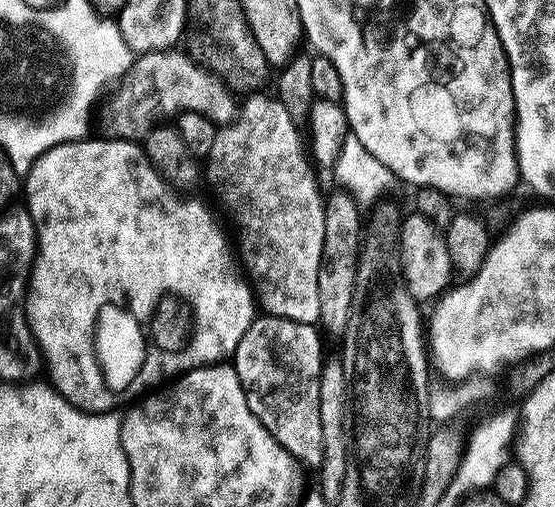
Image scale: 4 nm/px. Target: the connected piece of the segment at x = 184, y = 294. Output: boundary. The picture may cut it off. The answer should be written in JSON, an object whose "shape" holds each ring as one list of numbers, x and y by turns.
{"shape":[[112,139,89,140,64,141,51,147,42,157,35,159,29,174,23,178,23,193,29,196,27,208,37,229,37,259,33,262,33,273,29,277,23,312,29,330,33,332,33,341,41,348,43,365,47,377,48,373,50,377,48,380,57,393,86,413,108,413,116,410,116,405,124,406,148,394,166,379,176,379,192,369,212,367,232,358,235,347,239,347,239,339,247,335,247,327,251,327,254,317,258,316,259,305,253,287,239,264,234,246,233,249,229,246,216,215,203,202,189,197,193,195,182,195,162,179,145,157,145,150,140,144]]}

